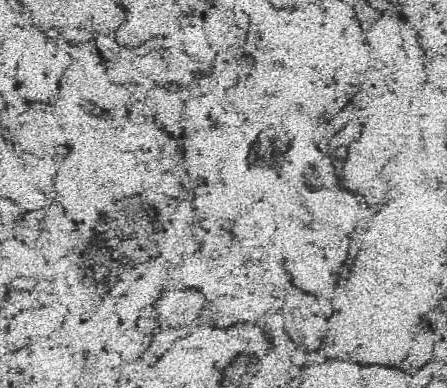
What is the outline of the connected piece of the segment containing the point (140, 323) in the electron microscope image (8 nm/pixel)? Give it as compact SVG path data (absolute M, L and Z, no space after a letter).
M147 308L139 314L139 320L137 320L137 330L141 334L149 334L151 330L155 328L155 308Z

